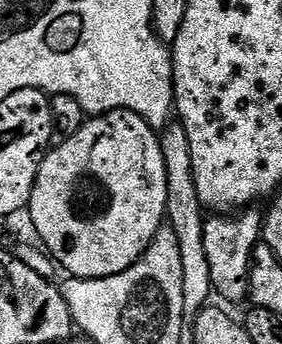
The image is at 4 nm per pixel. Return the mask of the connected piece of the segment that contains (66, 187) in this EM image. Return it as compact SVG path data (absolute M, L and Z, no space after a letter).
M119 108L113 112L101 112L85 119L83 126L75 134L70 138L59 141L45 155L44 159L40 161L40 169L36 175L34 190L26 212L27 215L32 215L32 224L36 227L37 234L40 235L41 242L39 241L39 243L43 245L48 255L52 257L59 267L61 264L68 271L67 275L69 277L78 280L97 280L114 274L122 274L127 268L134 266L134 262L138 262L138 258L142 258L142 254L150 246L150 242L154 242L154 234L158 232L160 227L163 227L167 210L166 162L162 158L157 129L151 128L138 114L123 112Z

